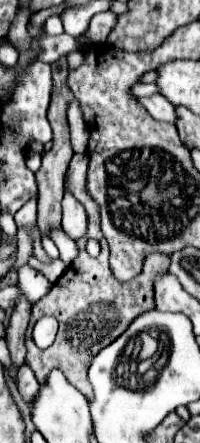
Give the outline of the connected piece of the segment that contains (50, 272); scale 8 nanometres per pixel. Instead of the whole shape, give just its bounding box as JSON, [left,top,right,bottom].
[28,257,66,283]

